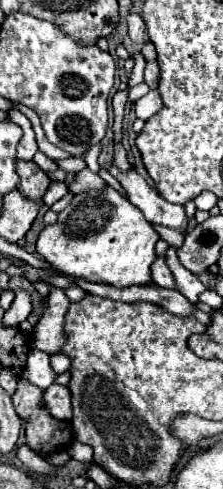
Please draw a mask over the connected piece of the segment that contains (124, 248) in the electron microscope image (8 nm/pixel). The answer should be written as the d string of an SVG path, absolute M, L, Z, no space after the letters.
M85 191L71 199L53 225L47 225L37 239L37 253L63 273L85 277L113 287L145 285L151 281L155 243L159 233L119 191Z

